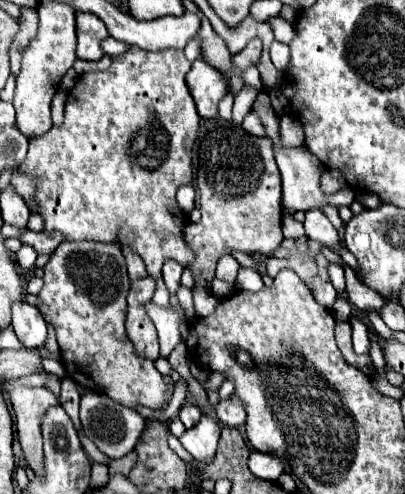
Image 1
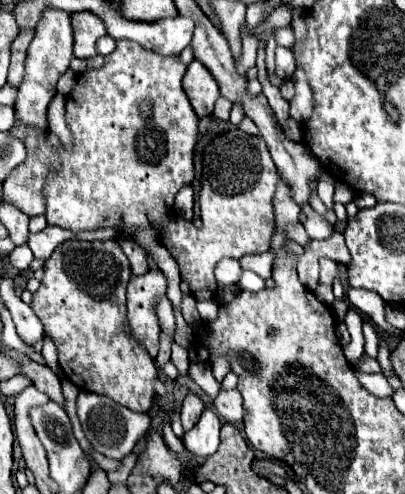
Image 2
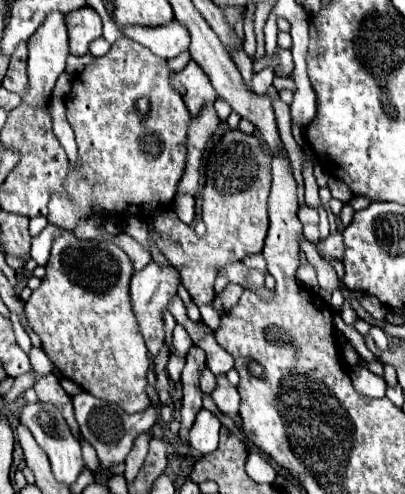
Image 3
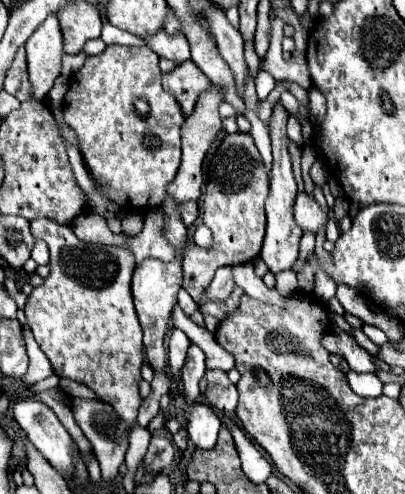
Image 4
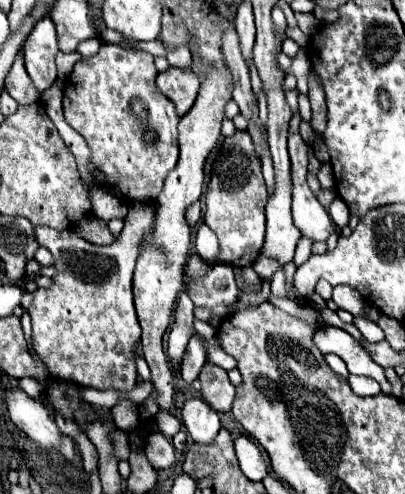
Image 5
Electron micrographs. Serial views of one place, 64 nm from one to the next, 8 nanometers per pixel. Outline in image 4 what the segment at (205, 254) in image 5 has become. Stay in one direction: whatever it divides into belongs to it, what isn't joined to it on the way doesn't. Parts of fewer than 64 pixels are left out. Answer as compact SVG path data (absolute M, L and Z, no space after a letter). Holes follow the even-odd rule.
M205 225L197 227L193 239L198 246L206 249L210 249L213 245L212 233Z

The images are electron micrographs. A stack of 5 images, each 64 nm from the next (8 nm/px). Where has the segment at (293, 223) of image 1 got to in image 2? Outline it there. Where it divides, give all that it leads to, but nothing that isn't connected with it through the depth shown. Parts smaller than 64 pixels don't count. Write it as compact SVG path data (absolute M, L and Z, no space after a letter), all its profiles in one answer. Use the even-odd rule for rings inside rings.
M296 224L296 226L290 226L288 228L288 236L294 240L294 242L298 242L300 246L308 246L308 242L310 242L310 238L308 238L308 234L306 234L306 230L304 230L304 226L302 224Z

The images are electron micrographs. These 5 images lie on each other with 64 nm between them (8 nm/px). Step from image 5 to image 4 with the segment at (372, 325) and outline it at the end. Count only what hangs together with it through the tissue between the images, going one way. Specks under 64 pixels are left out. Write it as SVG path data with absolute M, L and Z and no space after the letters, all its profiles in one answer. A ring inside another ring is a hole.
M362 324L362 332L374 342L374 344L384 344L384 342L388 342L388 338L386 338L386 334L380 330L380 328L376 328L376 326L370 326L370 324Z

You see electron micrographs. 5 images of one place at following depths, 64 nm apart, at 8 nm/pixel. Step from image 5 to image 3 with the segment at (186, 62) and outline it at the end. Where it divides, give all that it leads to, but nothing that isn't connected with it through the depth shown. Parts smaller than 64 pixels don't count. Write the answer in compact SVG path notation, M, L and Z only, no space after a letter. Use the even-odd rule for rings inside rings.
M172 20L170 24L156 26L156 28L126 26L126 28L120 28L120 30L130 40L136 40L138 44L150 48L156 56L166 58L166 60L180 56L190 46L188 30L182 24L178 24L178 20Z

